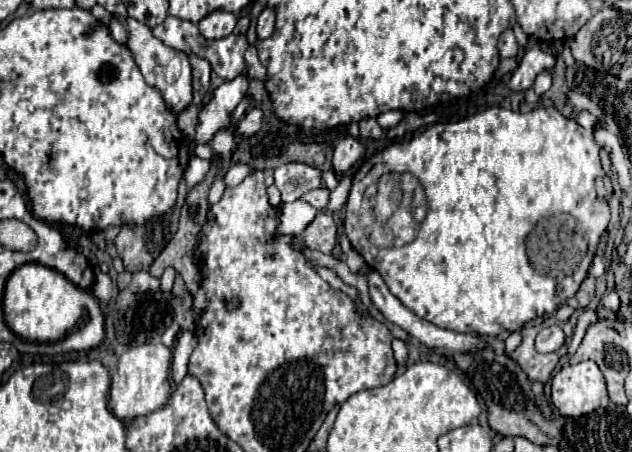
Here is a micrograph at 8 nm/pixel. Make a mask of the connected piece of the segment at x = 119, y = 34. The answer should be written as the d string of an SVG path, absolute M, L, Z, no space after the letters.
M116 19L110 21L108 29L110 29L110 35L112 35L114 41L118 41L118 43L122 43L122 45L128 43L128 31L126 31L126 27L124 27L120 21L116 21Z

